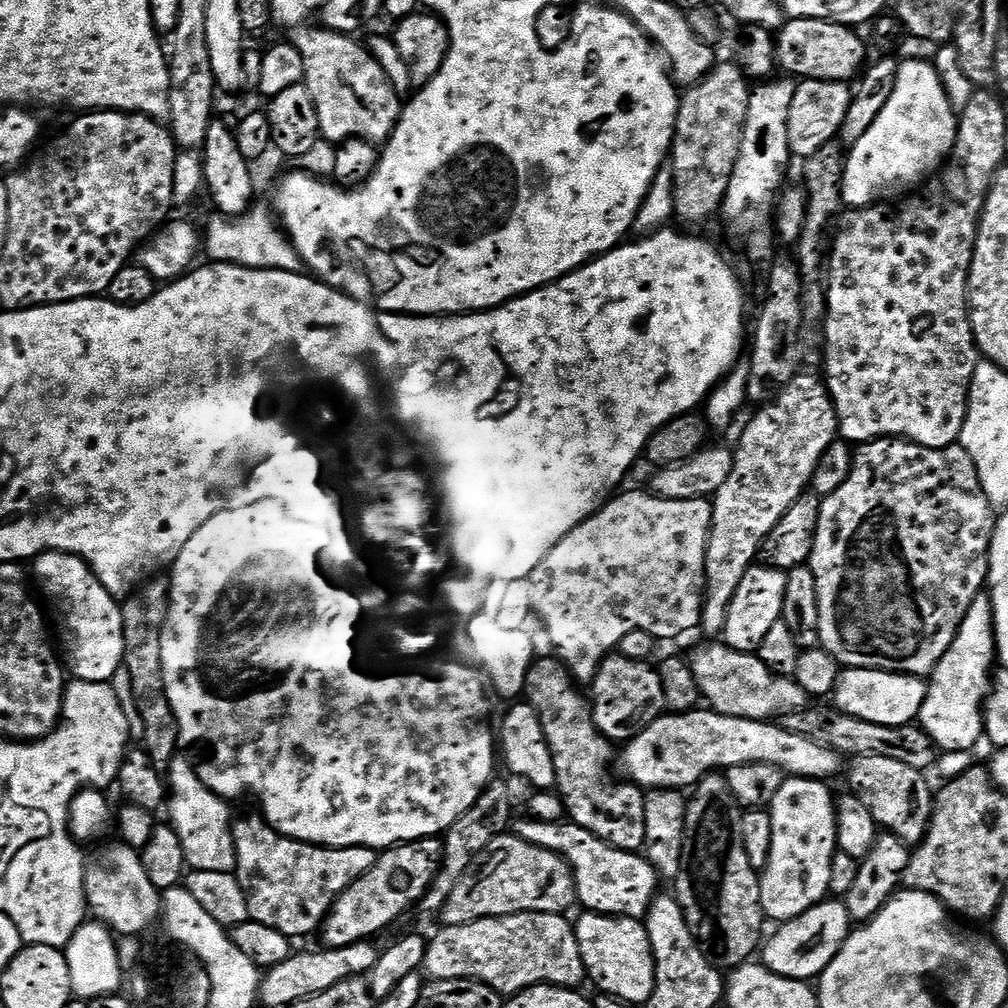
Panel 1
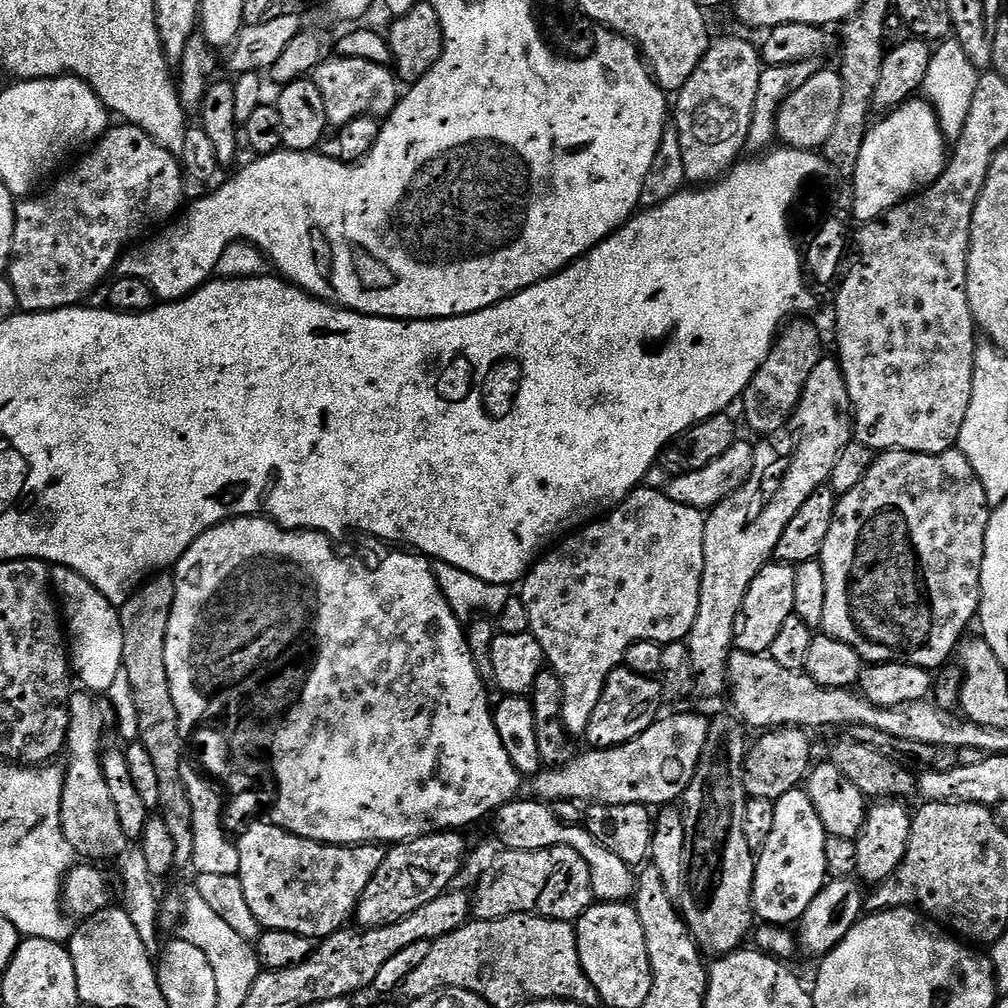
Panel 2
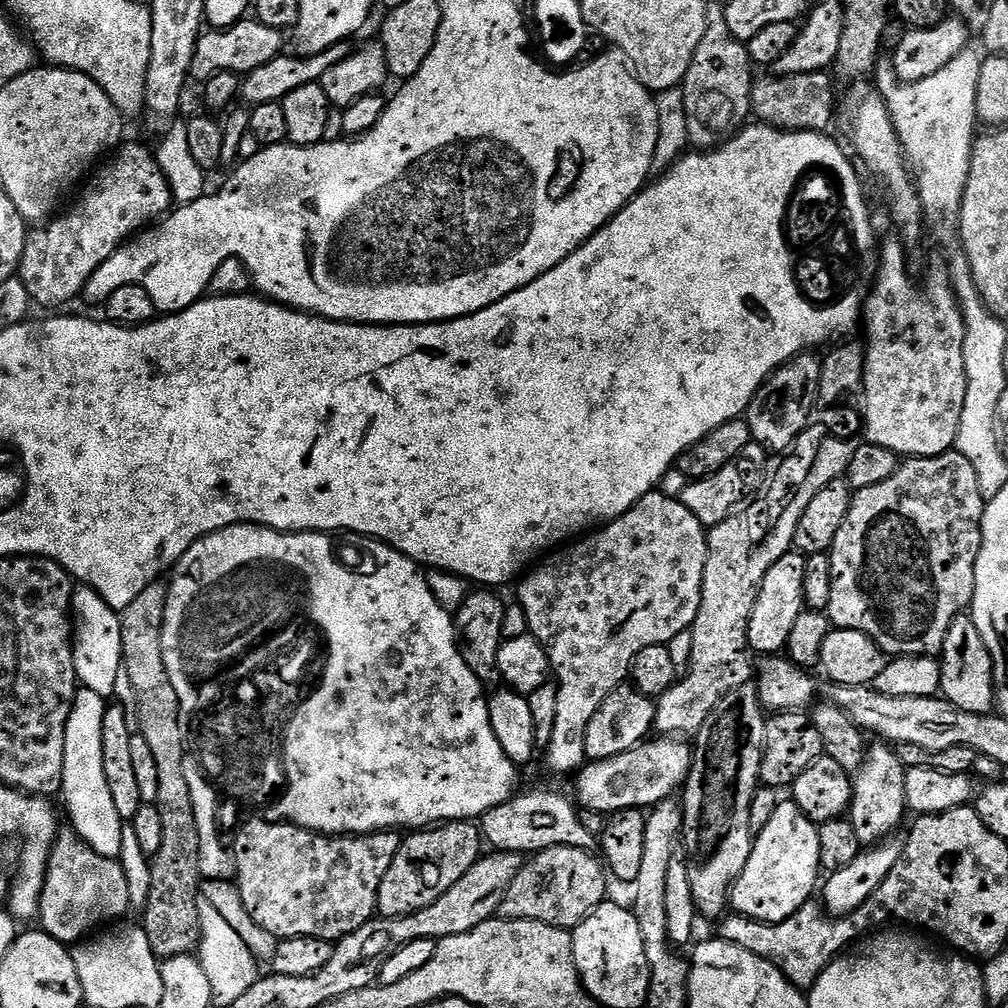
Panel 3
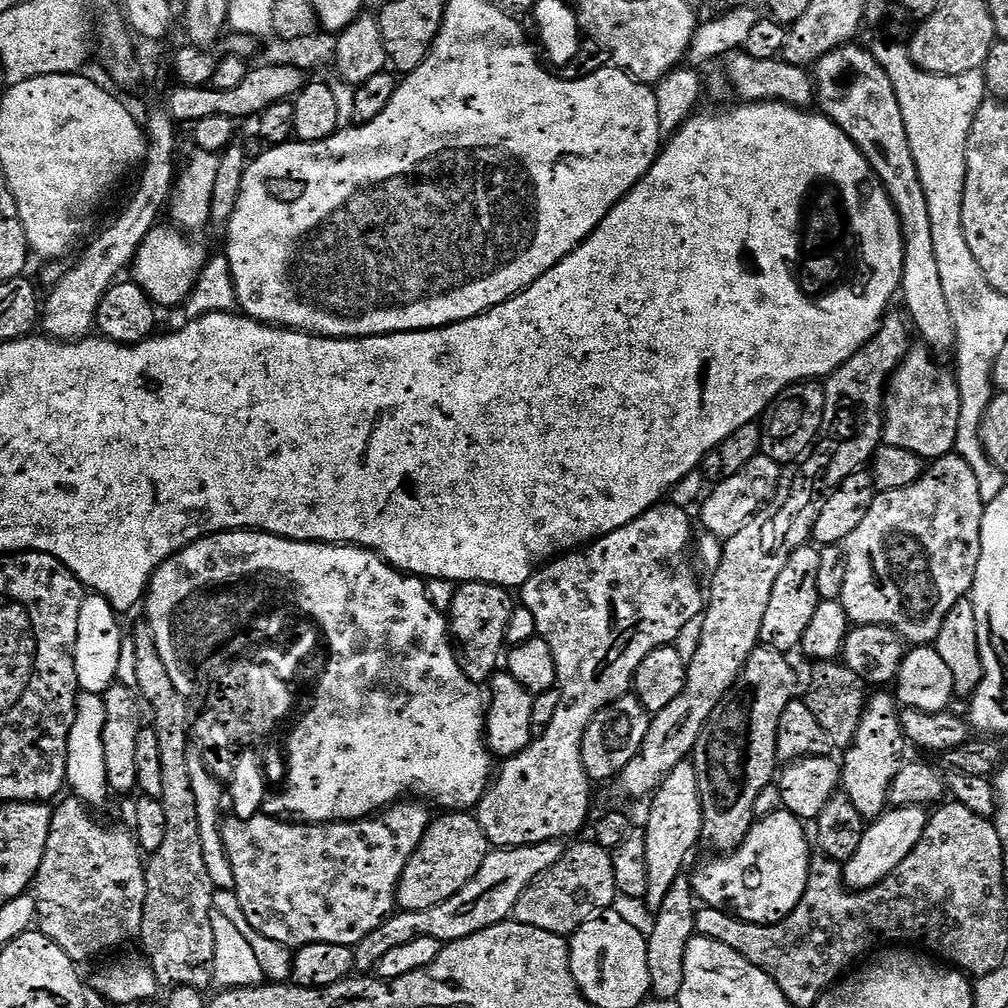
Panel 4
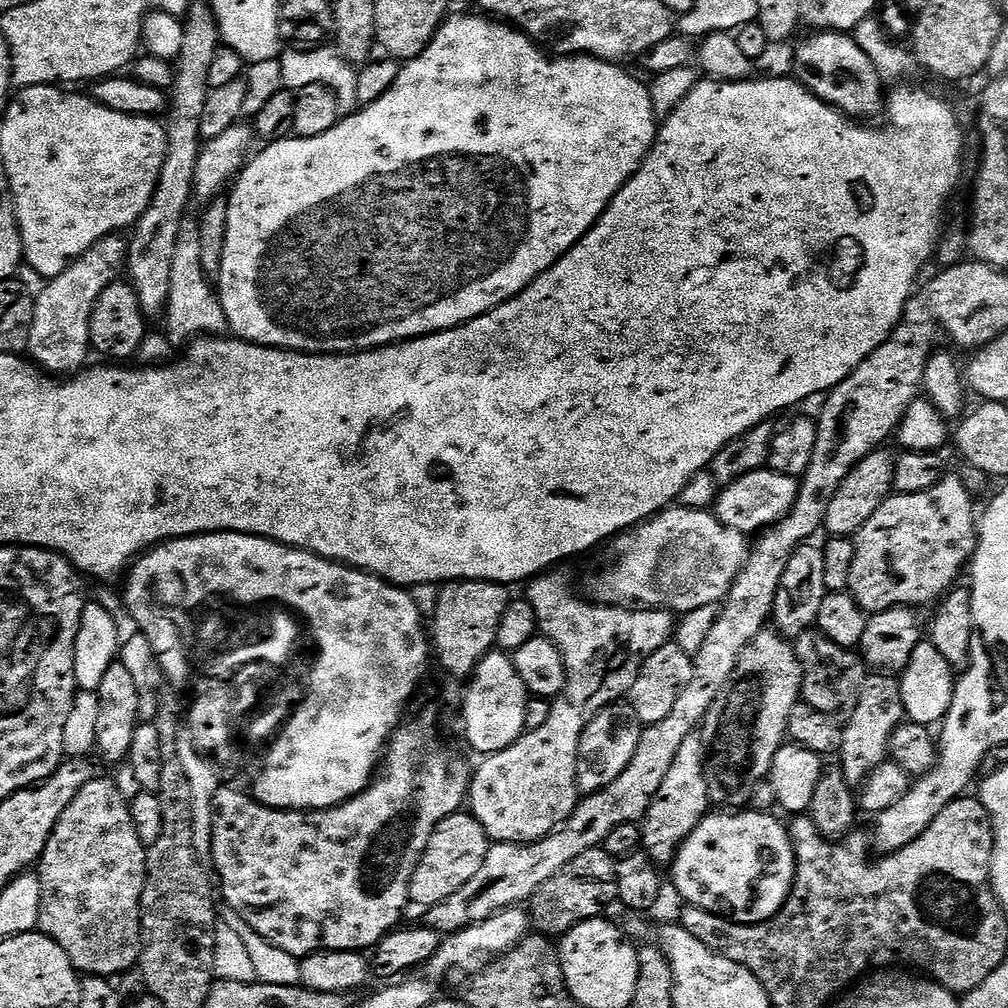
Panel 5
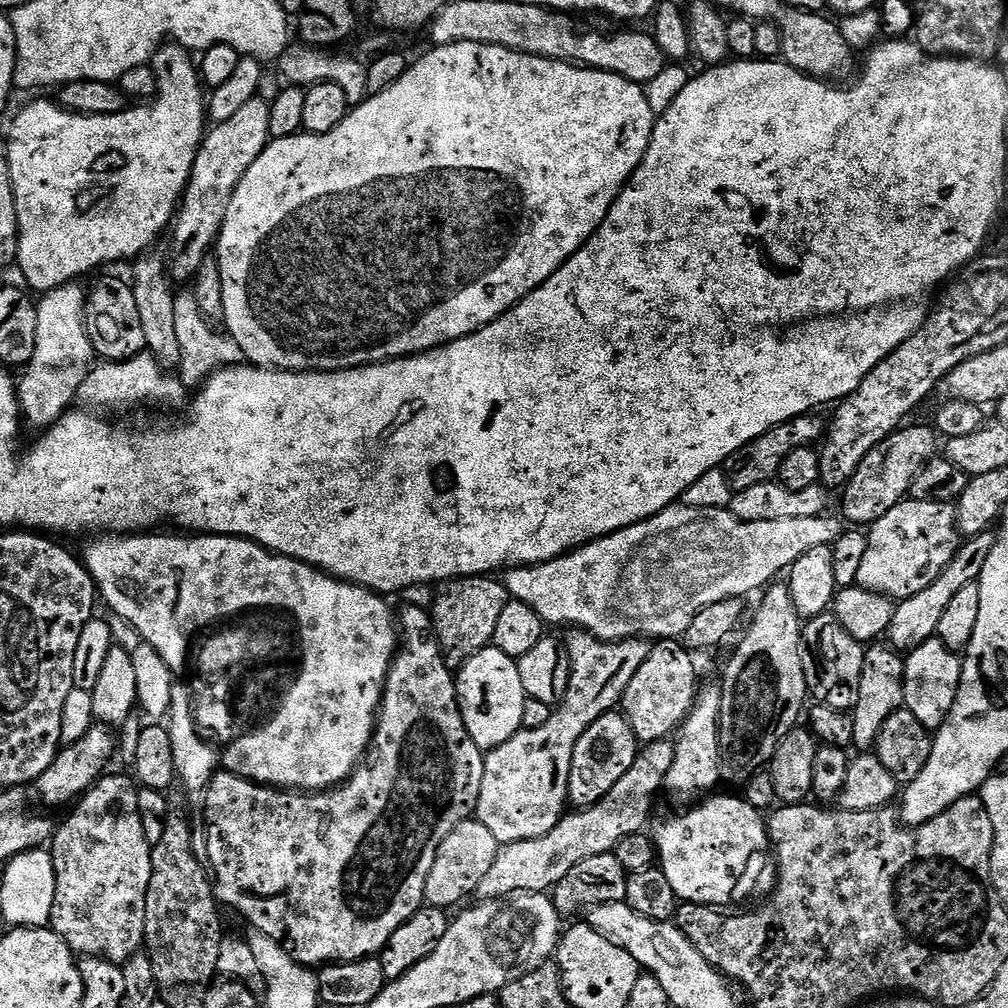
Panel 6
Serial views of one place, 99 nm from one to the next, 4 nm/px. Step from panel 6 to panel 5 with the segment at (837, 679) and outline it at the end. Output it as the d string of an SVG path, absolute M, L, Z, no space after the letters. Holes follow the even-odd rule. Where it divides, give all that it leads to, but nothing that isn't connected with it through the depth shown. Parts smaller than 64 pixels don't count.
M809 630L795 637L794 647L802 670L800 690L806 703L822 710L822 714L827 716L847 717L858 706L862 682L866 675L861 657L853 649L830 642L830 638L826 638L818 630Z

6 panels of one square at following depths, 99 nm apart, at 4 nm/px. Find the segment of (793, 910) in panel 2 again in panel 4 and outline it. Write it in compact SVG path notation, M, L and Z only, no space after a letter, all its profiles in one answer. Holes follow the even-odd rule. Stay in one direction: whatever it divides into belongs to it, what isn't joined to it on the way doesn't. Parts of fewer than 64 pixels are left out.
M783 810L757 819L744 841L733 852L727 853L723 858L712 858L716 860L706 861L696 873L691 873L692 891L696 893L697 901L701 905L721 909L748 924L776 924L789 916L806 890L810 862L814 855L809 833L807 836L804 828L805 821Z

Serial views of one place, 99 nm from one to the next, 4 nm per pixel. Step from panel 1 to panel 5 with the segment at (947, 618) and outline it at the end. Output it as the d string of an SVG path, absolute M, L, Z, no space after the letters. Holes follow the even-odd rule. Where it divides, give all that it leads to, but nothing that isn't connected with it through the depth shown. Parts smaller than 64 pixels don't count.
M945 475L943 480L938 482L938 486L930 486L930 490L922 490L918 494L906 494L901 492L889 496L886 502L882 502L882 506L878 506L878 510L874 510L874 518L870 518L870 522L866 522L866 526L856 533L854 539L856 541L856 549L854 550L854 570L850 570L850 582L848 583L848 591L852 596L864 607L864 611L869 614L885 612L891 608L911 608L915 609L916 604L932 604L935 605L957 583L956 580L960 576L960 571L969 567L970 561L976 555L976 546L978 543L978 508L976 512L976 504L974 494L964 483L959 475Z

